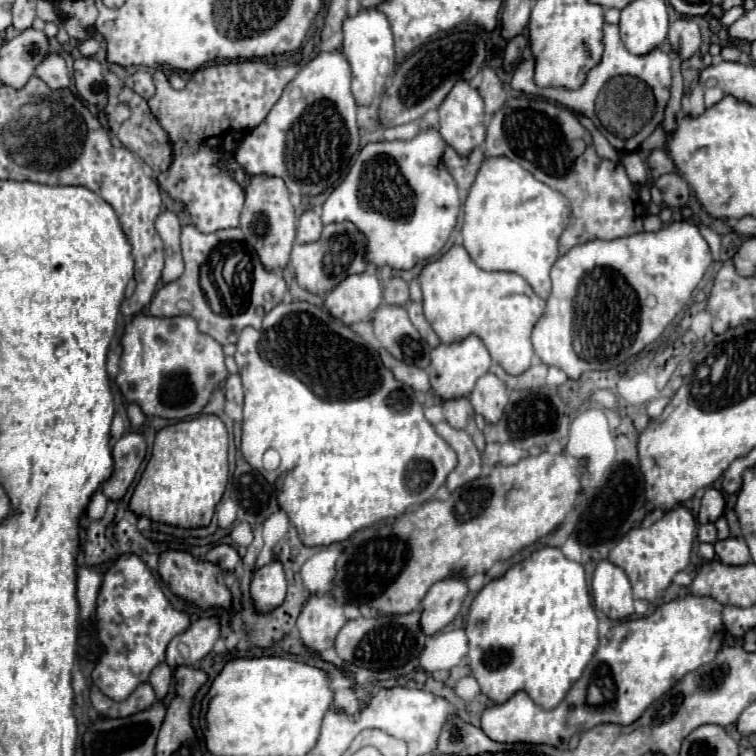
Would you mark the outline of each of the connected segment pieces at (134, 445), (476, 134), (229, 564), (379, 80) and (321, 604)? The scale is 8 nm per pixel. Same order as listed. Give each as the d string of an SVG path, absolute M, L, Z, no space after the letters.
M129 432L113 444L113 474L101 484L109 500L121 500L125 496L145 458L145 448L145 440L139 432Z
M459 80L439 108L439 134L459 156L469 156L485 140L483 100L469 82Z
M221 544L221 546L215 546L213 550L207 552L207 562L213 562L217 566L221 566L221 570L225 572L233 572L235 566L239 564L239 554L235 548L227 546L227 544Z
M375 8L361 10L357 16L347 18L343 24L343 54L351 64L351 92L359 106L369 106L377 96L383 94L387 78L395 72L395 56L393 56L393 34L389 22L383 12Z
M325 594L323 598L311 596L297 618L297 630L305 648L323 652L333 648L335 636L345 622L347 618L343 614L343 606L333 594Z

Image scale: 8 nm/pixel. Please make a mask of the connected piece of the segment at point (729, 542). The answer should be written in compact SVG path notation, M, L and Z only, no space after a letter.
M729 536L725 540L719 540L715 544L715 552L717 552L717 558L729 566L741 566L741 564L751 562L751 554L743 538Z

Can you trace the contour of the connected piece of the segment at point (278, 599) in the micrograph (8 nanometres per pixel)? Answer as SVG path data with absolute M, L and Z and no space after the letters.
M273 558L269 564L253 572L251 596L259 612L269 612L281 606L285 600L285 588L287 588L285 572L277 558Z

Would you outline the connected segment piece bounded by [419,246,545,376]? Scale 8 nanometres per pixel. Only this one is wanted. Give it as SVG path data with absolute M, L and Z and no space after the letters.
M453 246L435 262L427 264L419 274L423 290L425 318L443 344L461 342L467 336L479 336L491 358L511 376L523 374L533 360L531 332L543 316L545 300L541 300L529 282L513 272L485 272L477 268L463 246Z

